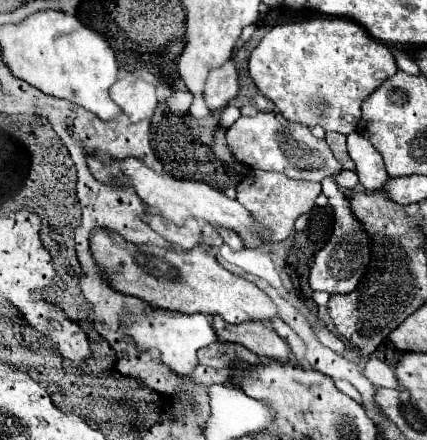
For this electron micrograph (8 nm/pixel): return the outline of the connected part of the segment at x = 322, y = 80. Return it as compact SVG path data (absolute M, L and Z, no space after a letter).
M316 17L300 23L284 23L270 29L260 45L250 53L248 71L264 97L268 97L278 111L294 123L302 123L306 127L320 125L326 131L336 131L342 135L350 135L356 131L360 121L360 105L362 101L380 85L386 77L398 71L394 57L390 55L390 47L372 39L358 23L348 19L328 19Z

